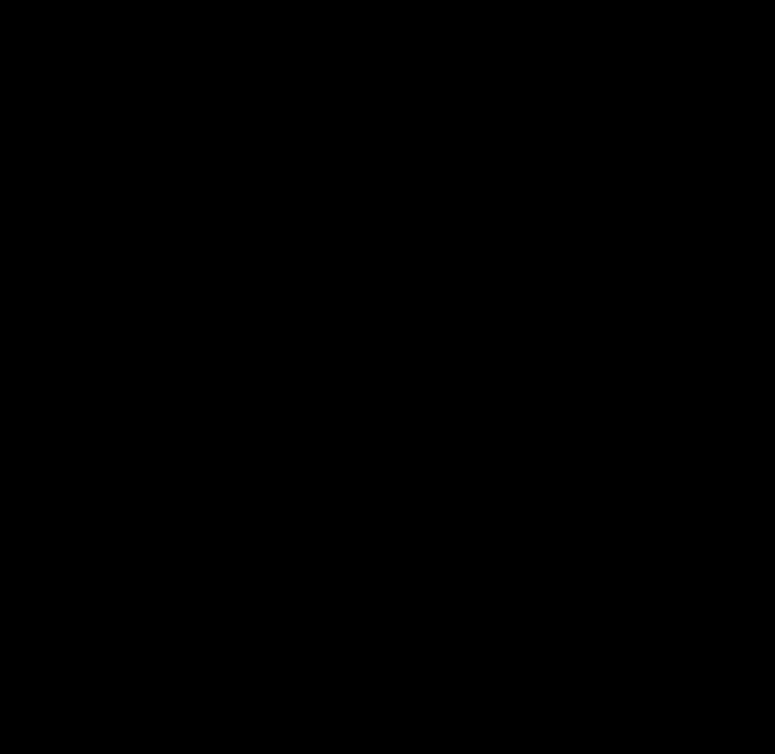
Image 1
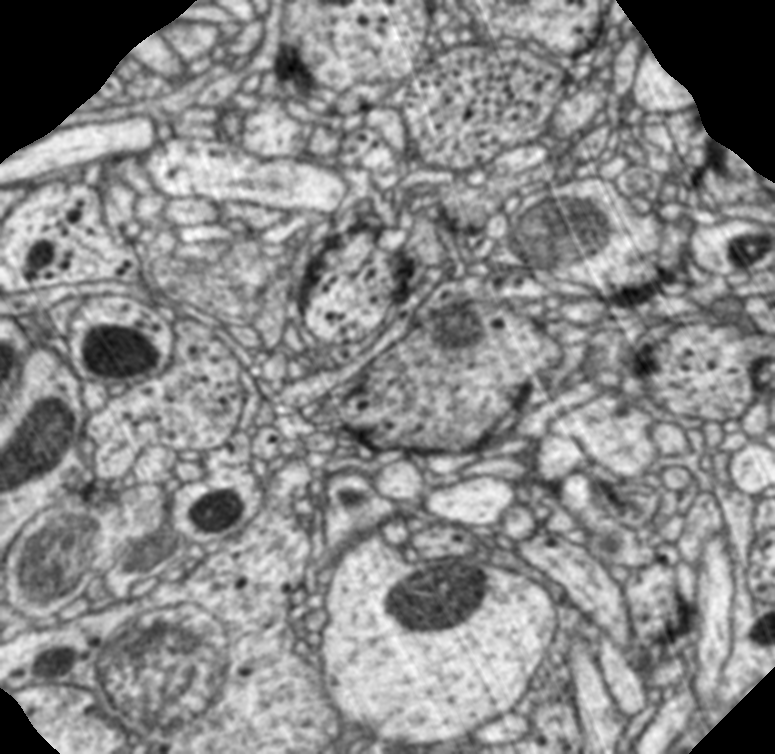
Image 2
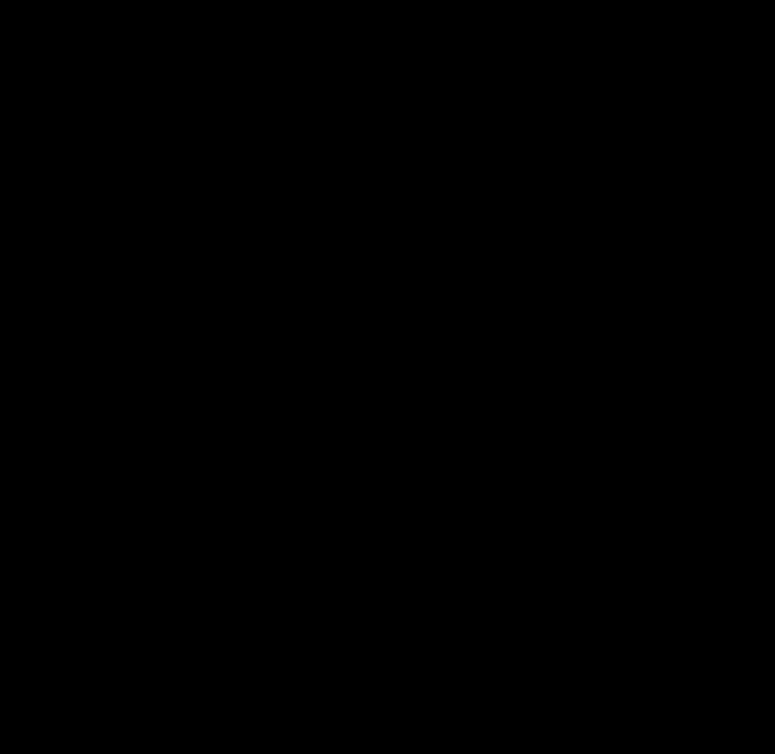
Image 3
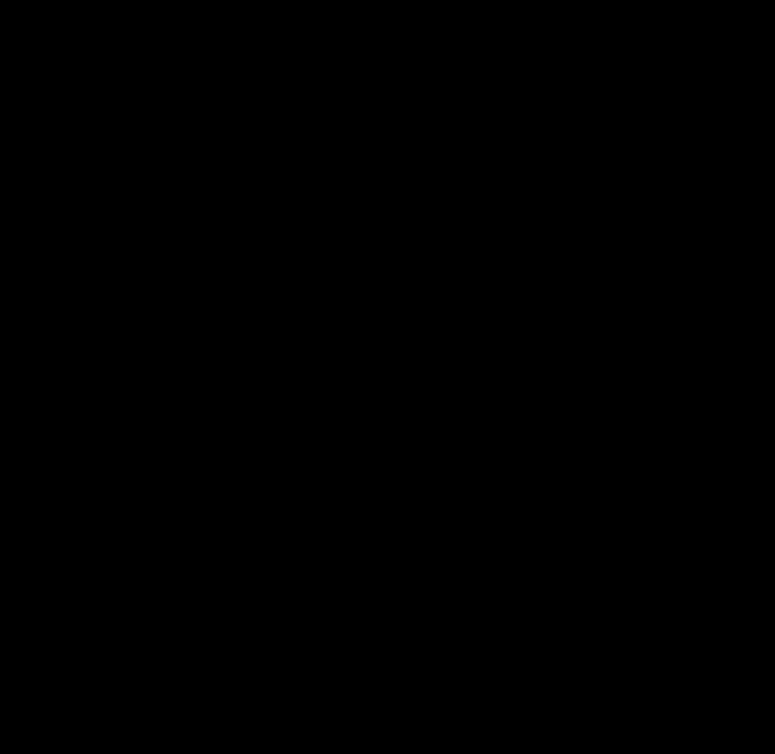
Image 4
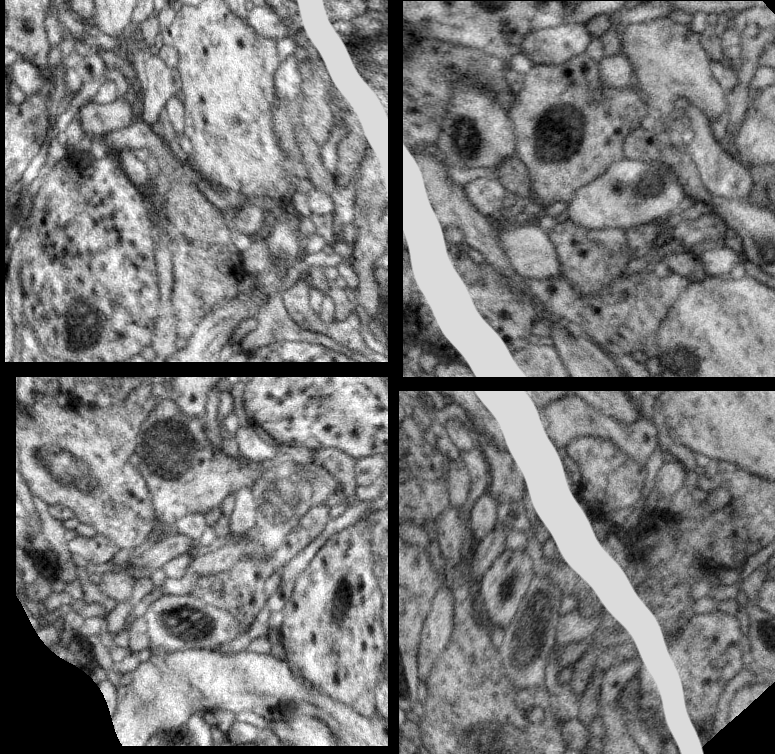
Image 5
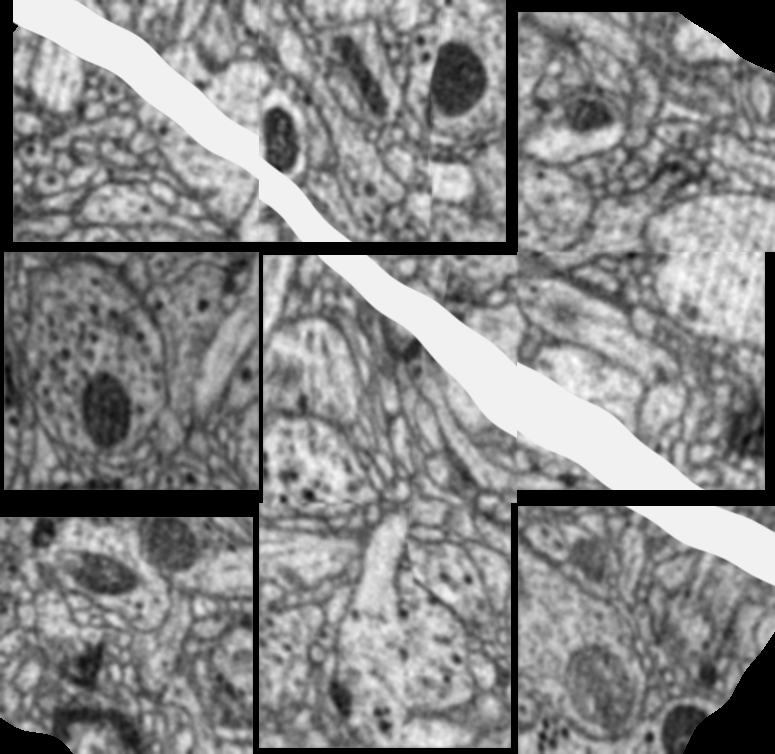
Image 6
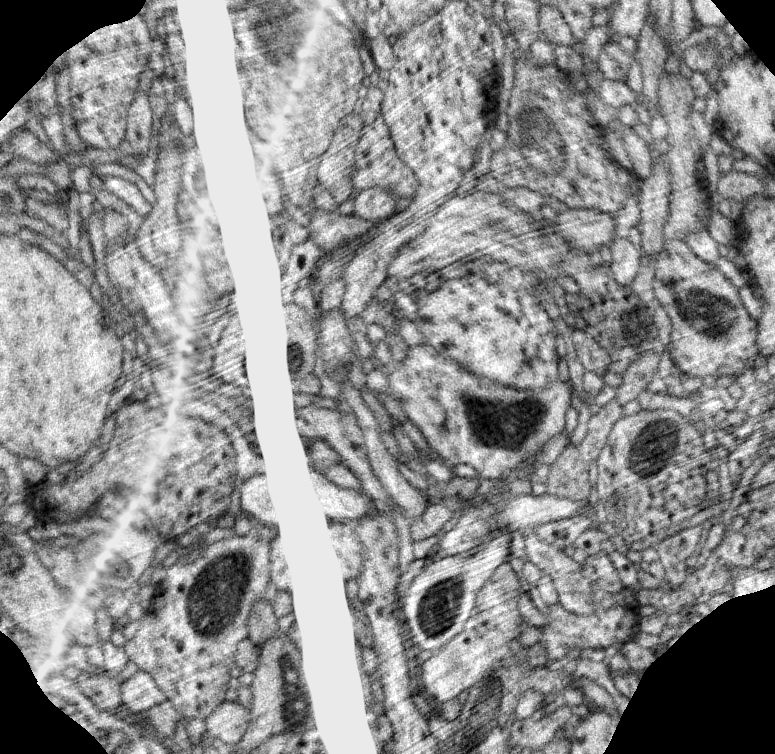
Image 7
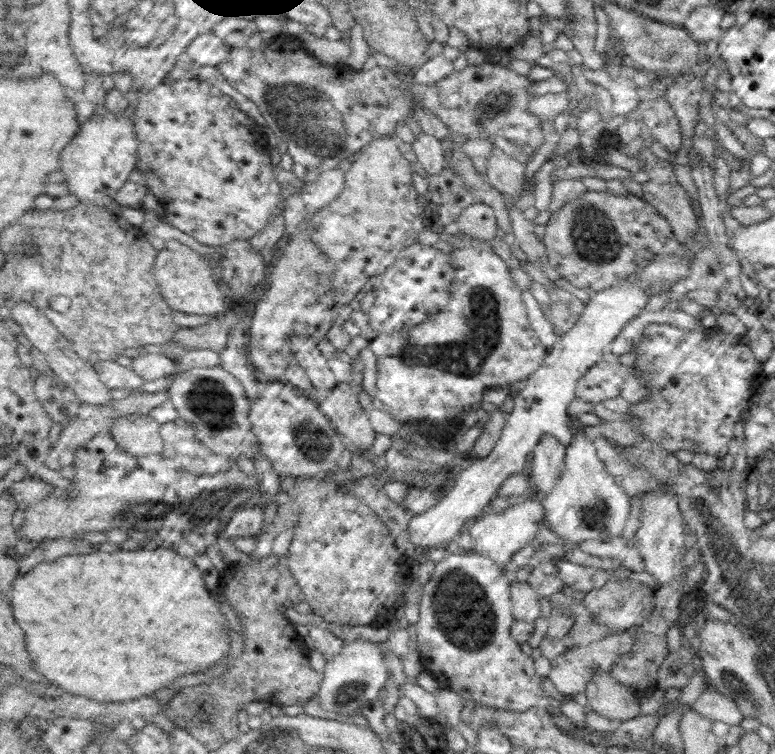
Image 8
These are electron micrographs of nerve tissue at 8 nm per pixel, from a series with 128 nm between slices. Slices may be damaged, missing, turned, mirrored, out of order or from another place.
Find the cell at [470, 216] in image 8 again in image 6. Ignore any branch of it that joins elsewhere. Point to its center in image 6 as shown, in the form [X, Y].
[225, 522]

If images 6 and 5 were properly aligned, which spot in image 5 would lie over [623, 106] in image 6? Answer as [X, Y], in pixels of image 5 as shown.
[698, 180]

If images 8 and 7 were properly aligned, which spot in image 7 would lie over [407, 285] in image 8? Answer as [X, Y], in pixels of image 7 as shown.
[504, 323]

